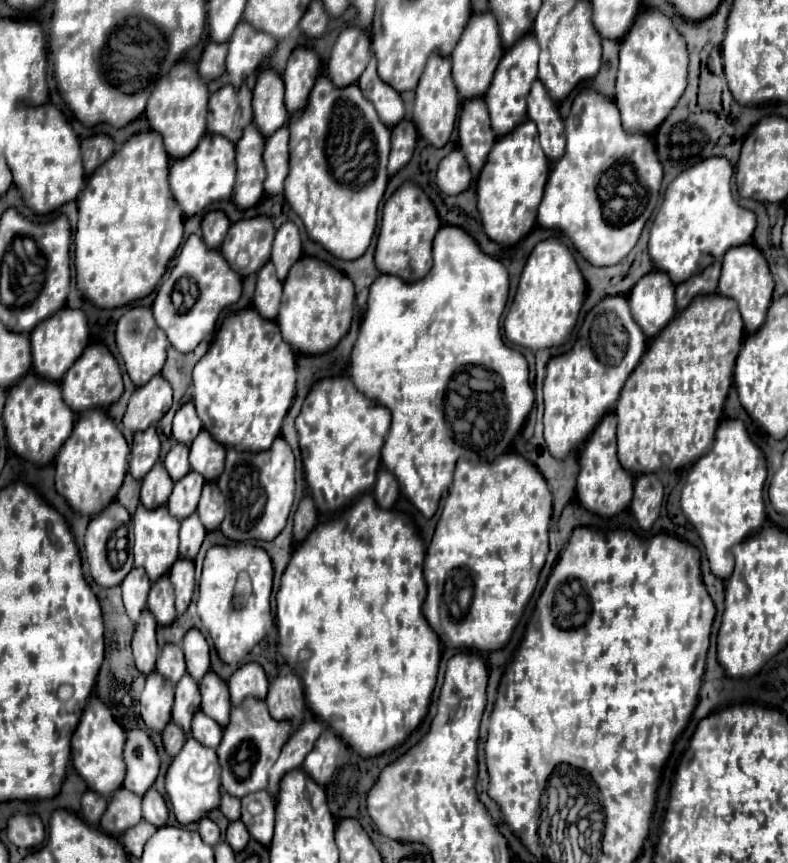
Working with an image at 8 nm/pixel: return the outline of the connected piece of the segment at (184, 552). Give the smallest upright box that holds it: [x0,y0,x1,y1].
[179,512,207,560]

